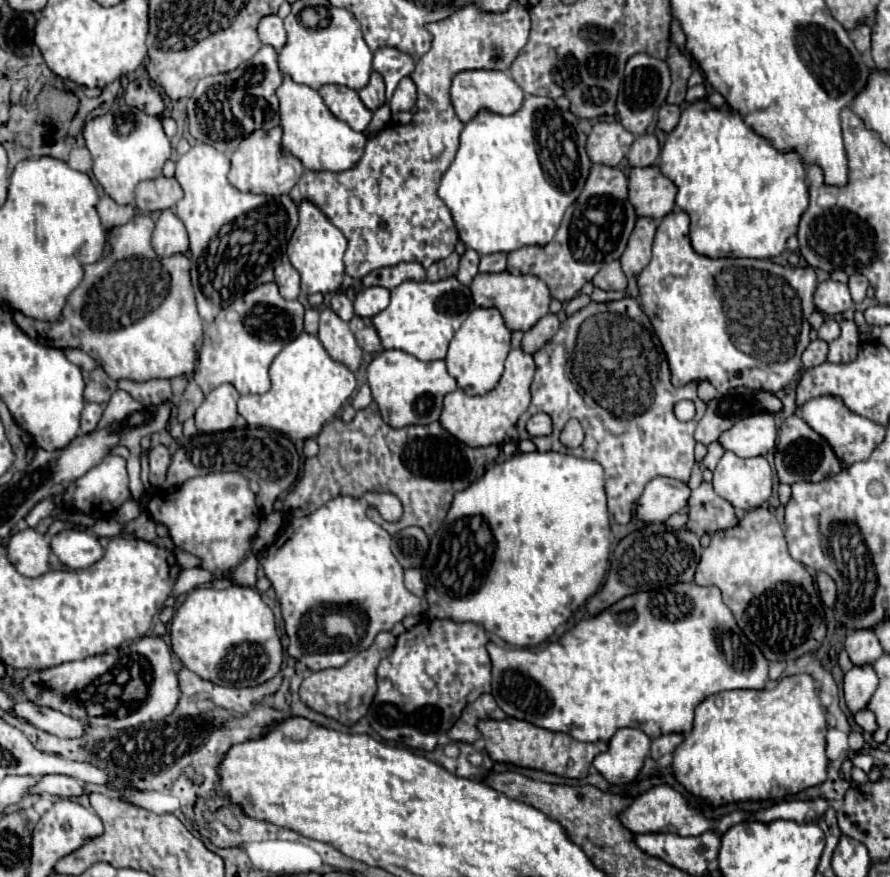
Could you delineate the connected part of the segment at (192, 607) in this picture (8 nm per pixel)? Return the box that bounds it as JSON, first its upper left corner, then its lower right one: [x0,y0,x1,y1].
[170,584,284,688]

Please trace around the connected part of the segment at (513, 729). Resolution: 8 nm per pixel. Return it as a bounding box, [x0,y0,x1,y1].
[478,718,608,778]

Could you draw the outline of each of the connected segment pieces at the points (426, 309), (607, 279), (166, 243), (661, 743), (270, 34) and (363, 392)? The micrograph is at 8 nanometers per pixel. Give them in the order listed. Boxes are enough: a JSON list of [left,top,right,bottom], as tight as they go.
[[372,276,474,360],[592,260,626,290],[152,208,188,256],[652,734,684,760],[258,16,286,52],[352,384,372,410]]

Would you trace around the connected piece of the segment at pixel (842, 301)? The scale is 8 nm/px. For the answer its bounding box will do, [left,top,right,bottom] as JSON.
[814,280,852,316]

